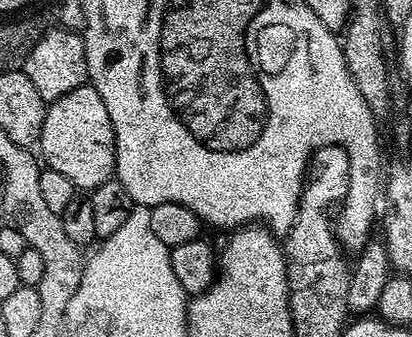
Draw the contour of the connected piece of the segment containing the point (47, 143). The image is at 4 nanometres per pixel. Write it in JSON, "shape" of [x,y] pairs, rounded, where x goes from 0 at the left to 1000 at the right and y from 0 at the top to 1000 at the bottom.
{"shape":[[[218,246],[167,270],[167,282],[148,282],[136,300],[114,312],[114,338],[109,365],[100,377],[92,439],[104,442],[100,466],[112,499],[148,507],[148,519],[158,519],[158,531],[175,537],[184,564],[218,567],[233,561],[245,543],[272,534],[279,507],[274,365],[265,353],[265,329],[255,329],[255,294],[235,282],[235,270]]]}

